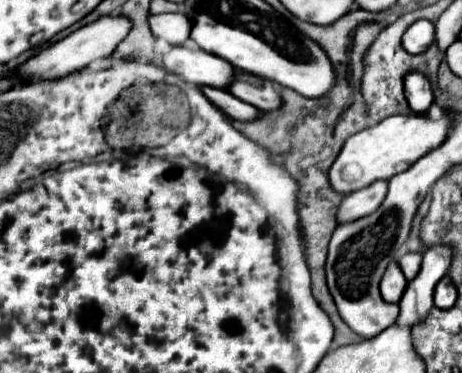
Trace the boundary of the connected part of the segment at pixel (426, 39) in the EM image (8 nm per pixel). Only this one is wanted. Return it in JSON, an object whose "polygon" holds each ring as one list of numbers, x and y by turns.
{"polygon":[[417,20,403,34,403,48,409,54,421,54,435,42,435,24,431,20]]}

